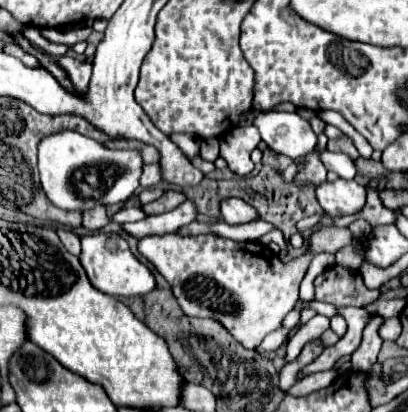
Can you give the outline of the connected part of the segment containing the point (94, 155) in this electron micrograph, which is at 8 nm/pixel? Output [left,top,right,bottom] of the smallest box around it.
[38,130,142,210]

